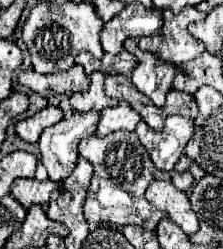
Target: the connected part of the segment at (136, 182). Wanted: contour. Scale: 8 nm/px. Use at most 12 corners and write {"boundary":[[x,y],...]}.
{"boundary":[[127,130],[79,142],[95,168],[89,224],[155,230],[153,180],[186,191],[189,172],[157,170]]}

